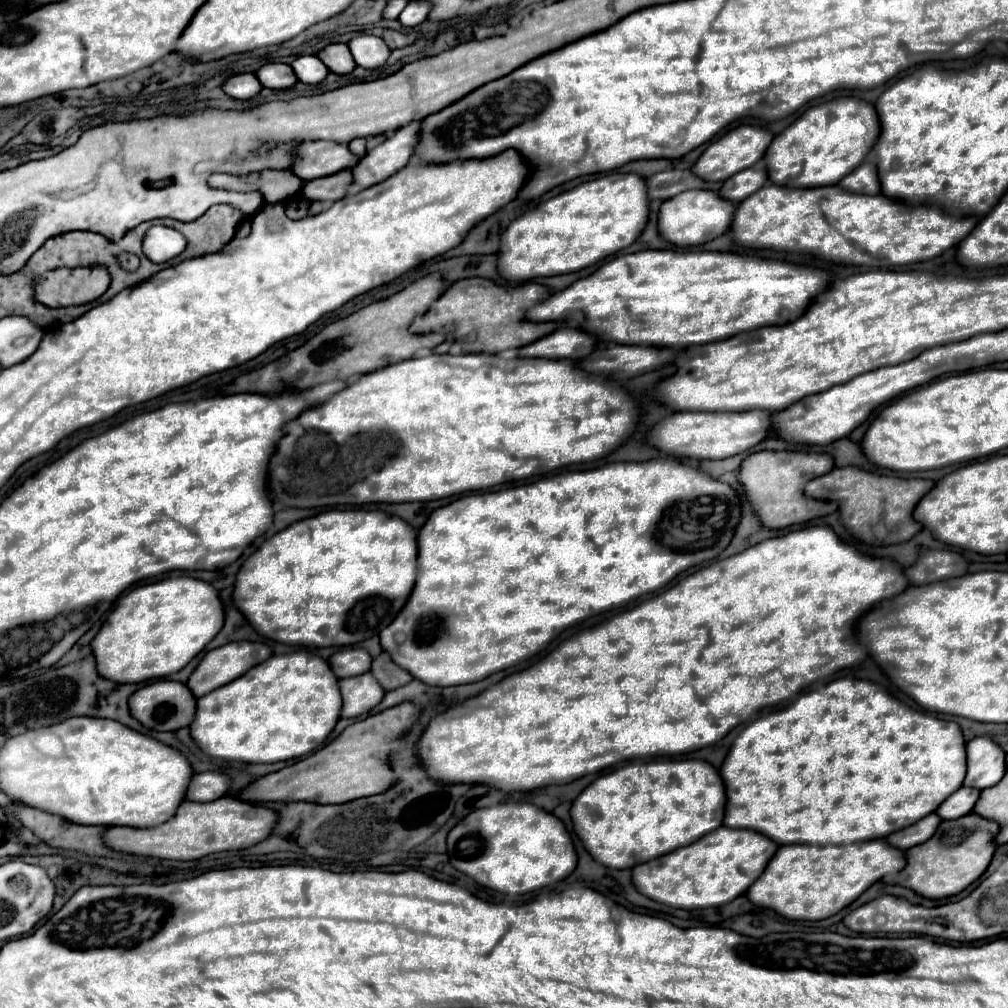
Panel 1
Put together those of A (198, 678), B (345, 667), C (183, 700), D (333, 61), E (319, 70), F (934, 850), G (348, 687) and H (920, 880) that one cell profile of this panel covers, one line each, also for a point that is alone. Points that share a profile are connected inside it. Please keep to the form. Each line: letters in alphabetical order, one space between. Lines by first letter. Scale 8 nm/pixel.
A
B
C
D
E
F H
G

